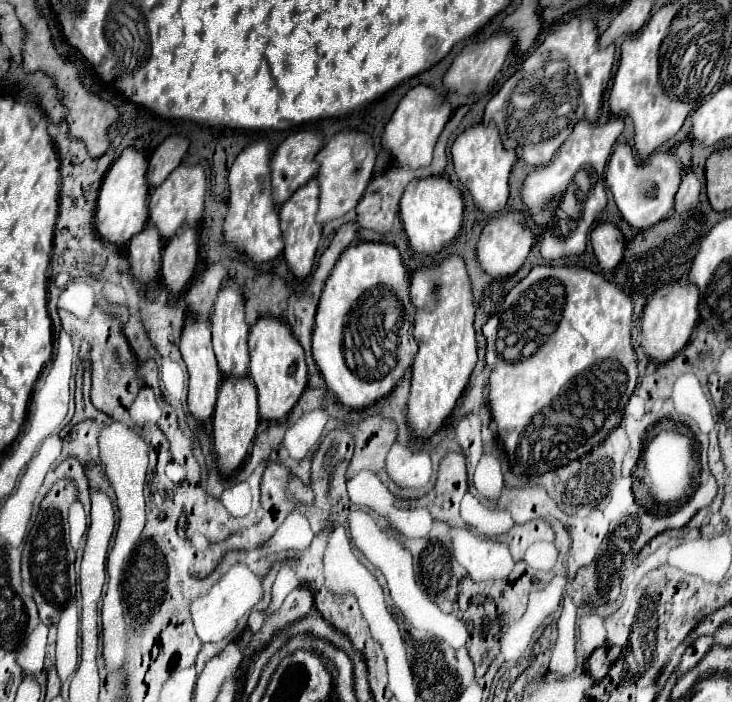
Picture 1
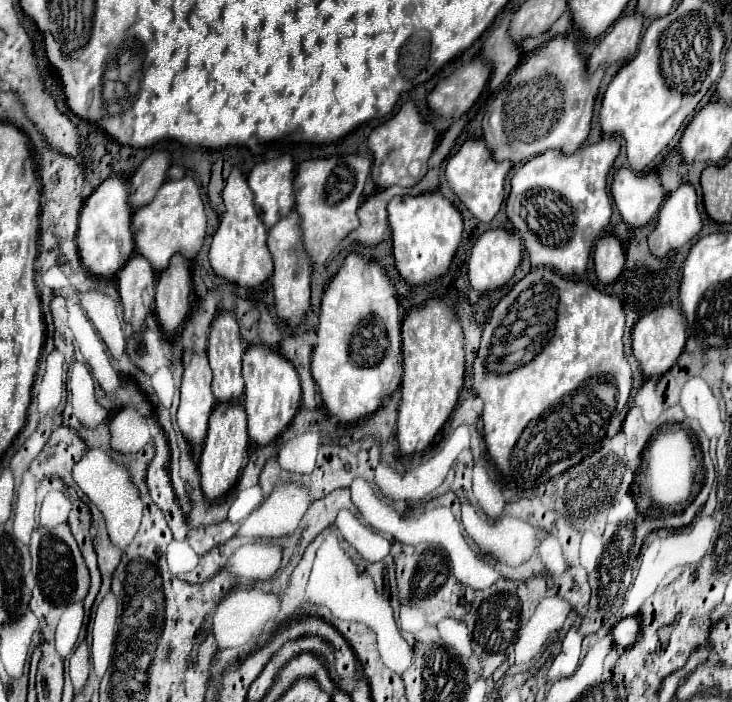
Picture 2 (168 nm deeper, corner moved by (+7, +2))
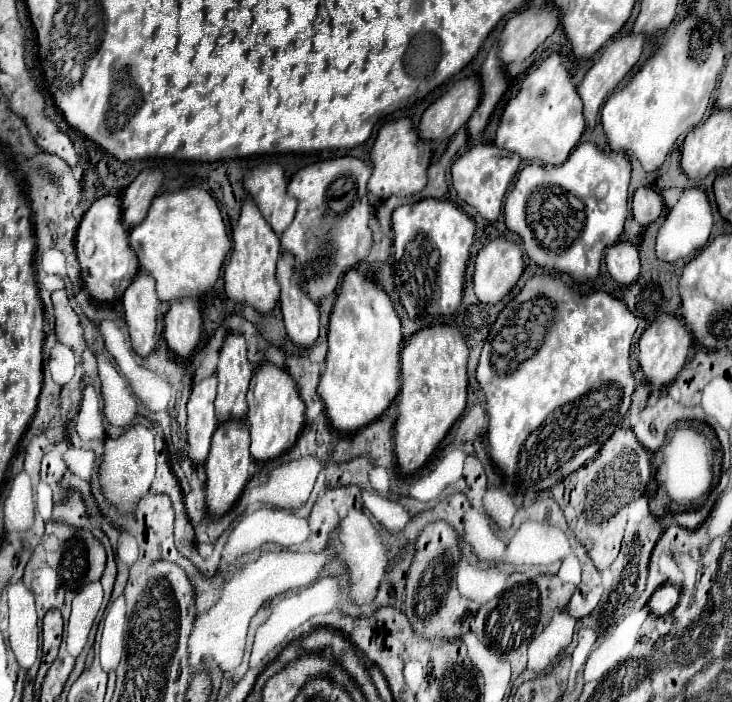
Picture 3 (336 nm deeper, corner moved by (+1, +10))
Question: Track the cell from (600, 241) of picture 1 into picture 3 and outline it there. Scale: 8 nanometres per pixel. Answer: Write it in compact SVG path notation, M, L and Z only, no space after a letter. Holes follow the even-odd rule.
M618 242L606 252L606 266L610 276L622 284L630 286L640 276L640 258L638 248L630 242Z

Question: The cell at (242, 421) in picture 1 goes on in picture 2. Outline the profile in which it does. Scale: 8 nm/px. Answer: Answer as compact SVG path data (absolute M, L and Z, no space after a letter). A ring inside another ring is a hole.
M218 402L210 414L208 436L204 440L204 450L200 456L200 476L202 490L208 500L222 498L238 480L240 470L246 462L248 450L248 430L246 430L246 408L242 402Z

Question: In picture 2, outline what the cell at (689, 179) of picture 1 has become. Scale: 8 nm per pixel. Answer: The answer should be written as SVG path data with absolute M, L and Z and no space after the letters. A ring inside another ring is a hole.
M680 184L674 192L668 194L666 202L662 204L662 208L658 212L656 230L650 234L650 250L654 250L656 256L666 256L670 250L684 246L686 242L690 242L700 232L702 218L698 214L696 200L698 198L696 198L696 190L692 188L692 184Z

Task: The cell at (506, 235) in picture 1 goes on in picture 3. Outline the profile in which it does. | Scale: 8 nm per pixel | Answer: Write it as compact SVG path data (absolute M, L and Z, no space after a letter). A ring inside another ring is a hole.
M506 238L488 242L476 258L474 292L480 302L498 304L524 272L522 248Z

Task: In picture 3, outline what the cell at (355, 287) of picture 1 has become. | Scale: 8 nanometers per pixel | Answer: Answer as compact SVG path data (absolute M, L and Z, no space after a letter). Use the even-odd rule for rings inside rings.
M350 270L330 314L328 360L324 376L320 378L320 398L324 400L326 416L334 430L356 432L372 424L372 420L378 420L394 402L400 390L398 370L404 348L400 328L400 318L390 296L360 272Z

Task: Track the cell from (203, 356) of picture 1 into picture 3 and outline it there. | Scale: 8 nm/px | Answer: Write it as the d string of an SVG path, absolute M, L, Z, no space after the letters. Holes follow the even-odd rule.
M208 376L200 382L194 382L188 400L186 430L188 430L188 458L196 464L206 462L212 434L218 428L214 398L216 398L216 376Z

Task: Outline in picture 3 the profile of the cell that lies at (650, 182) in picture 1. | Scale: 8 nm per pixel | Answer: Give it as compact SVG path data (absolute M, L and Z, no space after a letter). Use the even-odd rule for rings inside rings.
M646 186L646 188L636 190L634 200L632 200L632 216L638 224L646 228L662 214L662 210L664 210L664 200L656 188Z

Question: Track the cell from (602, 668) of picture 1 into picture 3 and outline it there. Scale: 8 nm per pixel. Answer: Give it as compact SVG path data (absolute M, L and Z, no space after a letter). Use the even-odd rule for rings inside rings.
M664 584L654 592L654 596L650 598L648 606L650 606L652 614L662 616L662 614L672 612L676 608L678 600L680 600L680 588L672 586L672 584Z

